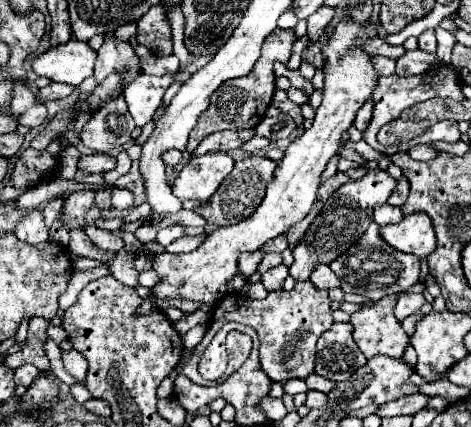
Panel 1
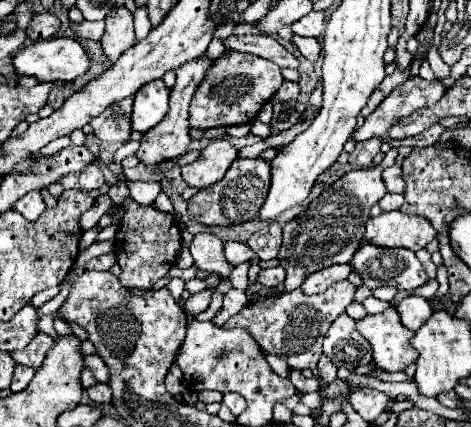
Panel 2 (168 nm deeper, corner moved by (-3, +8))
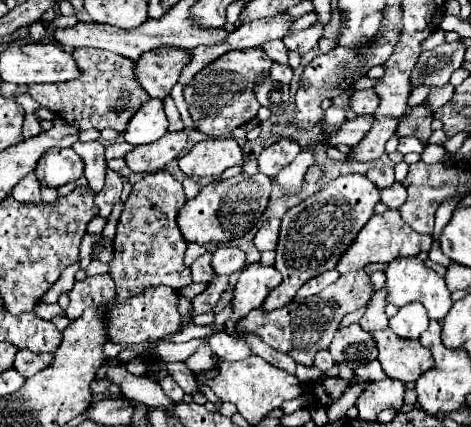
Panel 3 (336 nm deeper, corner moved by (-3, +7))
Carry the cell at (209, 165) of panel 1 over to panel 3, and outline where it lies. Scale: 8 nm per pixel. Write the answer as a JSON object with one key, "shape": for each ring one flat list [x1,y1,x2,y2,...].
{"shape":[[205,139,179,159,179,169,187,177,217,177,227,167,243,161,235,139]]}

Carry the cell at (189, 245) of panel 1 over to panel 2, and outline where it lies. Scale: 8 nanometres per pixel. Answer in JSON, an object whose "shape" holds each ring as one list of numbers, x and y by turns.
{"shape":[[197,234,193,244,189,246,189,252,195,260,197,270,205,272,217,272,223,280,229,280,229,270,233,270,231,264,227,264,223,256,223,244,219,244,219,238,213,234]]}

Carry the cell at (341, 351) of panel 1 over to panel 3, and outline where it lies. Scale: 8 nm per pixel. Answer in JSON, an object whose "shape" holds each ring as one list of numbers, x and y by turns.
{"shape":[[357,323,337,329,329,351,335,363,343,363,351,369,357,369,377,359,377,347,375,347,373,337,367,331,363,331,361,325]]}

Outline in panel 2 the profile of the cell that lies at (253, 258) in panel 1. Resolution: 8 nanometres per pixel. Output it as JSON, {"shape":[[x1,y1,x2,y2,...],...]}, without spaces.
{"shape":[[225,242,225,258,227,258,229,264,237,266,237,264,249,262,253,256,255,256,255,252,247,244,241,244,241,242]]}

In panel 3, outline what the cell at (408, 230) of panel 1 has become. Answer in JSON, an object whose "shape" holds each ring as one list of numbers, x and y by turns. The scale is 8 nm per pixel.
{"shape":[[387,209,383,215,373,215,369,219,369,223,361,229,361,233,357,235,357,239,353,241,351,249,347,249,347,253,343,255,343,259,337,265,339,273,347,273,347,271,355,271,355,269,363,269,367,263,389,263,397,257,413,257,419,255,421,251,429,251,431,249,431,235,419,235,415,233,399,215,399,211]]}

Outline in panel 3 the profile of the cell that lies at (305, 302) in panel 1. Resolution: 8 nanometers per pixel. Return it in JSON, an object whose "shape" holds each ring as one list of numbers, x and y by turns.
{"shape":[[363,269,351,271,351,273,341,275,337,283,329,285,319,295,305,297,303,301,291,301,289,305,283,305,273,311,263,311,261,307,253,309,247,317,243,317,243,321,239,321,239,329,243,329,243,333,255,333,261,341,265,341,275,351,291,355,299,365,313,367,315,353,329,347,333,333,337,331,341,319,347,313,369,303,371,287,373,287,371,279,367,277]]}

